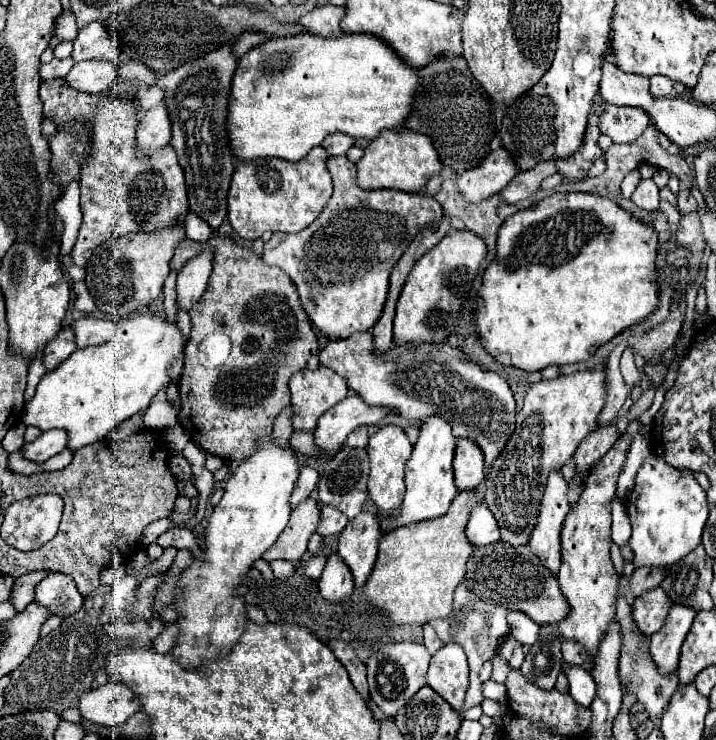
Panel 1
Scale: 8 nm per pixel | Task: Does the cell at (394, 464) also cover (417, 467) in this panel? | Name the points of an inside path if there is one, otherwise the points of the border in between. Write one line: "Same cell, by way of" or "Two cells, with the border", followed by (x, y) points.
Two cells, with the border (380, 514), (385, 516), (397, 516), (399, 513), (399, 509), (405, 494), (405, 467), (407, 461), (410, 459), (410, 456), (412, 455), (413, 445)

